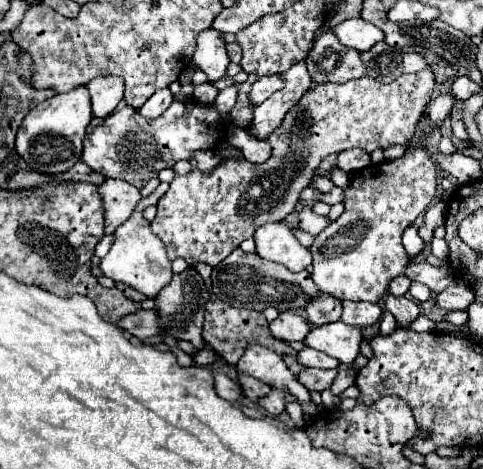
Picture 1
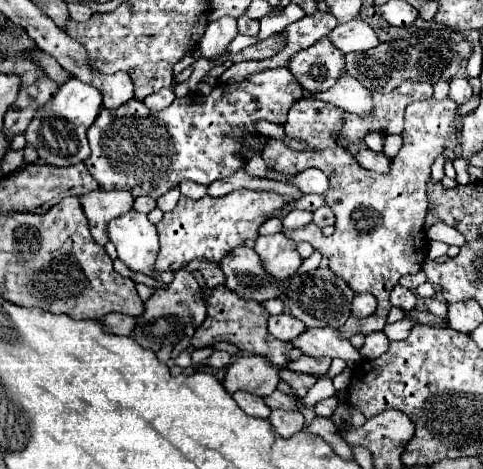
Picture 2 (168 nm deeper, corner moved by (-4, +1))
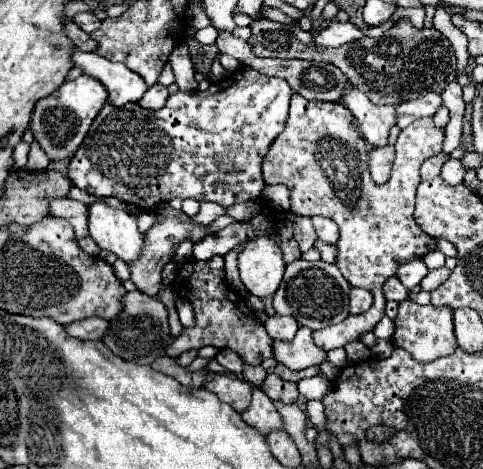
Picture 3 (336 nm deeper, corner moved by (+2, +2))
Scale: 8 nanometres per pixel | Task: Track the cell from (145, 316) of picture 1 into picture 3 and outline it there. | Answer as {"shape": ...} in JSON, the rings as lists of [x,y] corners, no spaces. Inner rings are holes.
{"shape":[[[85,318],[73,324],[65,326],[69,330],[69,336],[81,338],[81,340],[101,340],[109,328],[109,322],[103,318]]]}

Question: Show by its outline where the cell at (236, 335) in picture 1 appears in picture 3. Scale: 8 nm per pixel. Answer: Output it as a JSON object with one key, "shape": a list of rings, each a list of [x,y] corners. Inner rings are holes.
{"shape":[[[215,256],[207,262],[197,260],[183,260],[177,266],[177,278],[173,282],[173,290],[191,302],[195,310],[195,326],[189,330],[183,330],[183,334],[167,348],[167,356],[175,358],[187,350],[199,350],[203,346],[215,346],[215,348],[229,348],[243,356],[247,364],[261,364],[263,358],[273,356],[273,340],[265,332],[265,326],[255,318],[253,310],[245,304],[241,296],[237,296],[227,284],[225,284],[225,270],[223,270],[223,258]]]}

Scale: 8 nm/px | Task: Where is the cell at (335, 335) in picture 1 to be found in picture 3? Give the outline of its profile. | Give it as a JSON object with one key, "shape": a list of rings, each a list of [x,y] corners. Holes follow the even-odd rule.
{"shape":[[[303,326],[291,342],[273,342],[273,356],[291,370],[319,366],[327,360],[327,352],[313,342],[313,330]]]}

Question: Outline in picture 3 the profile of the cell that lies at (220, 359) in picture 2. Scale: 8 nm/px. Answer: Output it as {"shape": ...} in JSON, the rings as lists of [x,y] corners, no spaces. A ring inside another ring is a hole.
{"shape":[[[219,350],[217,360],[219,360],[221,366],[225,366],[229,372],[239,374],[239,372],[243,370],[243,362],[241,362],[241,358],[239,358],[235,352],[231,352],[231,350]]]}

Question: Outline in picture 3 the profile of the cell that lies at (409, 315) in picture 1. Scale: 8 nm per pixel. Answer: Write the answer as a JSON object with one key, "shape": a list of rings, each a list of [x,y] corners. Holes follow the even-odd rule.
{"shape":[[[393,276],[393,278],[389,278],[389,280],[385,282],[383,292],[385,292],[385,298],[387,298],[387,300],[393,300],[393,302],[403,302],[403,300],[407,300],[407,296],[409,296],[409,290],[397,280],[397,276]]]}

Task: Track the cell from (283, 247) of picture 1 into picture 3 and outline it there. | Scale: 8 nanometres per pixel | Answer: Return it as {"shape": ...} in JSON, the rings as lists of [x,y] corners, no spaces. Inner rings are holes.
{"shape":[[[263,236],[251,240],[239,254],[239,274],[245,288],[259,298],[277,292],[285,272],[281,246]]]}

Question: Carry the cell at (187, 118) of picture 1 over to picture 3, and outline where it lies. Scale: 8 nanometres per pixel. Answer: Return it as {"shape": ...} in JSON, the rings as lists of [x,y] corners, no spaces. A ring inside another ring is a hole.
{"shape":[[[239,66],[219,84],[211,84],[205,92],[177,92],[167,98],[161,110],[145,110],[137,102],[121,108],[105,104],[93,120],[83,144],[69,164],[69,180],[89,194],[115,196],[137,208],[157,208],[159,202],[171,198],[211,200],[223,206],[257,198],[265,186],[261,176],[261,160],[269,144],[283,132],[289,114],[289,98],[293,90],[287,80],[265,76],[253,68]]]}

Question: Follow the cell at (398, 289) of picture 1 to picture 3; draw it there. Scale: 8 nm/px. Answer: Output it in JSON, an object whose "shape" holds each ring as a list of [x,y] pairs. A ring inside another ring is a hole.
{"shape":[[[417,258],[417,260],[411,260],[409,264],[403,264],[399,270],[397,270],[397,278],[401,280],[401,284],[407,288],[407,290],[411,290],[413,286],[419,286],[421,284],[421,280],[427,276],[427,266],[423,264],[423,260],[421,258]]]}

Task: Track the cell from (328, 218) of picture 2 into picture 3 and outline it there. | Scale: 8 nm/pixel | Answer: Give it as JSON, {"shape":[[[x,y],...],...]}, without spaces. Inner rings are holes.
{"shape":[[[313,216],[313,218],[311,218],[311,222],[313,222],[313,226],[315,226],[317,236],[319,236],[323,242],[329,242],[329,244],[335,244],[335,242],[337,242],[339,230],[337,230],[337,224],[333,224],[333,220],[331,220],[331,218]]]}

